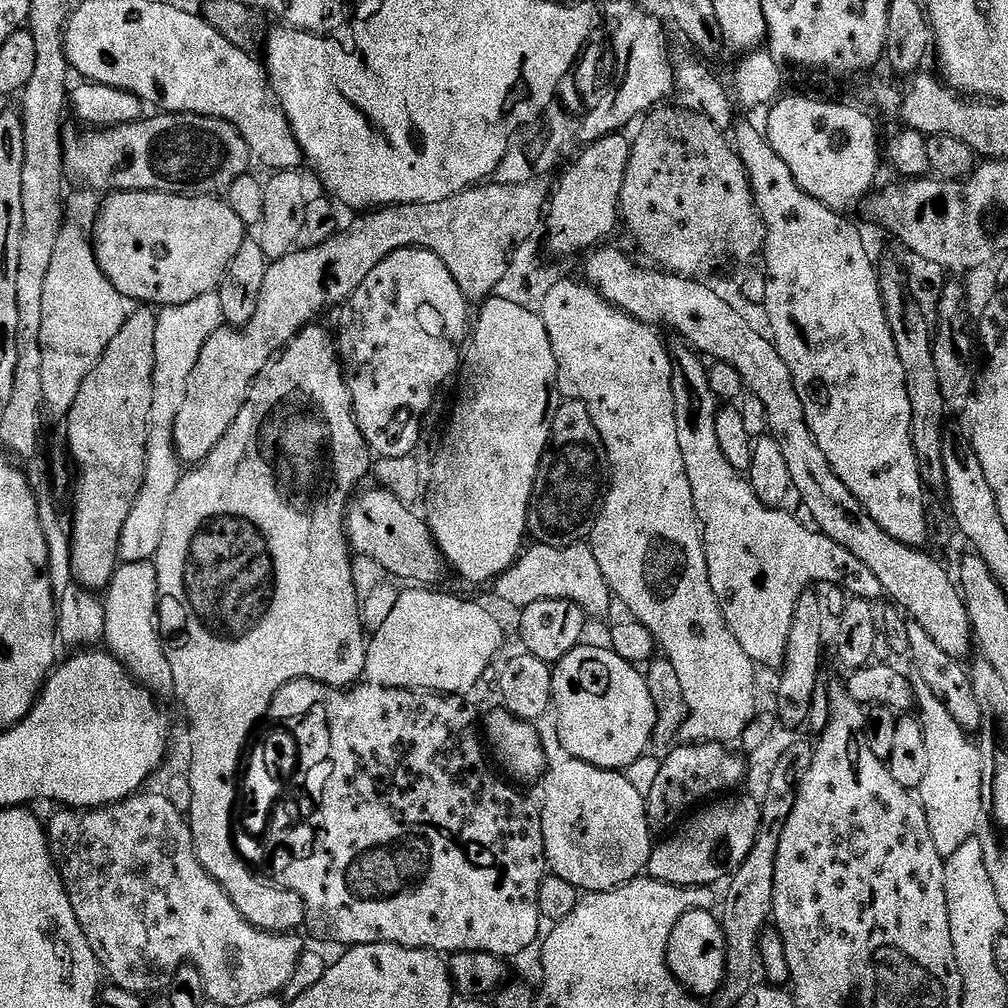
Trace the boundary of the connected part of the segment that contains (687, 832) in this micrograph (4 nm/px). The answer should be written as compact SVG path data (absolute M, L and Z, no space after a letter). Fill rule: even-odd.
M744 796L741 800L719 800L705 803L699 810L693 811L675 831L665 835L668 837L661 844L659 841L653 847L646 869L647 875L651 879L659 880L661 884L673 884L679 888L716 886L720 879L723 881L743 862L746 854L750 854L760 825L760 800L752 796Z

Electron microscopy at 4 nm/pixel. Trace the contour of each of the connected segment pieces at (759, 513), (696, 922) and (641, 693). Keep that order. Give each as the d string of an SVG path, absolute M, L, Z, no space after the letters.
M680 347L684 348L674 352L679 376L672 381L674 418L678 422L678 446L682 449L686 478L690 478L694 510L704 534L710 586L744 653L754 662L779 661L794 606L811 585L808 583L821 579L824 584L846 585L851 597L869 602L876 602L883 588L870 568L848 547L795 520L783 507L767 508L747 479L726 462L726 454L722 454L718 444L718 401L708 385L709 369L704 368L705 361L691 347Z
M693 910L678 918L678 926L674 926L668 943L668 969L697 998L715 997L717 990L724 987L728 972L726 938L719 919L712 912Z
M587 642L581 643L576 648L570 650L560 661L554 664L552 670L552 708L554 716L556 712L556 732L560 735L560 744L565 748L567 755L573 760L581 760L584 763L592 764L596 768L625 770L640 756L649 751L648 743L654 740L656 731L656 703L648 689L648 682L645 673L637 665L632 664L629 660L618 658L618 654L612 651L611 647L595 648Z

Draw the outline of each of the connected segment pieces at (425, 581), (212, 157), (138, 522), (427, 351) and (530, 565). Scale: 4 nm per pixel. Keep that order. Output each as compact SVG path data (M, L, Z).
M373 486L373 488L369 490L369 492L364 492L361 494L361 496L359 496L359 494L353 495L351 497L350 503L347 505L346 508L346 535L348 538L348 543L350 545L351 551L355 553L357 557L365 556L366 559L373 560L373 562L376 563L377 566L380 567L382 571L389 572L389 574L392 576L397 576L397 578L392 577L395 578L397 581L412 580L408 582L415 582L417 585L420 586L439 585L436 583L438 583L439 580L443 578L444 572L446 573L444 556L440 552L440 547L436 545L436 540L434 539L434 537L432 537L432 532L430 531L430 529L428 529L427 523L425 523L425 521L421 519L421 517L419 520L419 518L416 517L415 514L412 513L411 510L407 508L408 506L409 505L405 503L405 501L397 498L397 496L393 494L393 492L388 492L386 491L386 489L379 486Z
M164 112L163 114L152 114L147 118L141 118L129 124L117 124L110 128L99 130L84 130L88 132L75 132L74 129L65 127L62 132L62 143L64 145L64 166L69 173L72 172L81 180L81 185L92 190L119 190L121 192L172 192L175 196L216 196L227 193L228 187L238 178L249 175L250 153L242 134L230 122L216 120L212 116L195 116L193 112Z
M217 291L202 294L202 298L194 298L194 302L186 302L182 306L160 308L156 318L156 337L154 338L154 372L152 378L152 418L148 422L148 449L146 450L146 466L144 467L144 484L136 496L134 506L122 526L118 556L125 564L151 561L158 550L158 542L162 540L162 525L166 522L166 509L170 506L170 498L174 494L174 486L178 486L182 475L182 461L176 454L176 444L172 441L174 434L174 418L182 406L182 398L186 398L186 382L190 382L190 374L194 370L194 362L198 362L198 354L202 354L202 346L206 346L206 338L222 327L224 319L222 302Z
M399 248L362 278L362 286L339 309L340 367L344 369L358 426L379 459L406 458L417 451L420 419L431 410L436 391L457 375L462 363L462 353L470 339L468 308L470 302L438 254L425 248Z
M533 543L525 547L517 560L495 581L496 592L515 610L521 610L542 599L572 600L589 617L600 616L614 597L606 578L587 543L571 544L568 548L555 548Z

